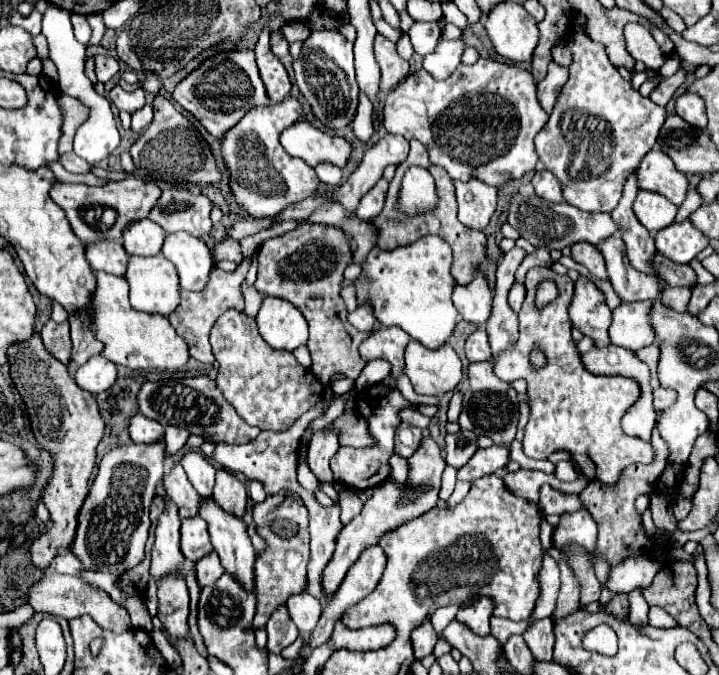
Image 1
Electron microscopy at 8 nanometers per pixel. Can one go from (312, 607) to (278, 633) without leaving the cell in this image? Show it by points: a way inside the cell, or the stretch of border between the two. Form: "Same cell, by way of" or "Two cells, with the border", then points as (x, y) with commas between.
Two cells, with the border (285, 604), (287, 611), (290, 615), (290, 620), (296, 625), (296, 630), (298, 630), (299, 635)

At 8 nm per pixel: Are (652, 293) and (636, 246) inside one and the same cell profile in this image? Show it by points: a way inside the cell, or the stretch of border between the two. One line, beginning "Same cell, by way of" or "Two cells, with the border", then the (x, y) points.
Two cells, with the border (620, 234), (620, 238), (623, 238), (624, 246), (626, 246), (628, 262), (631, 262), (631, 265), (637, 271), (656, 276)

